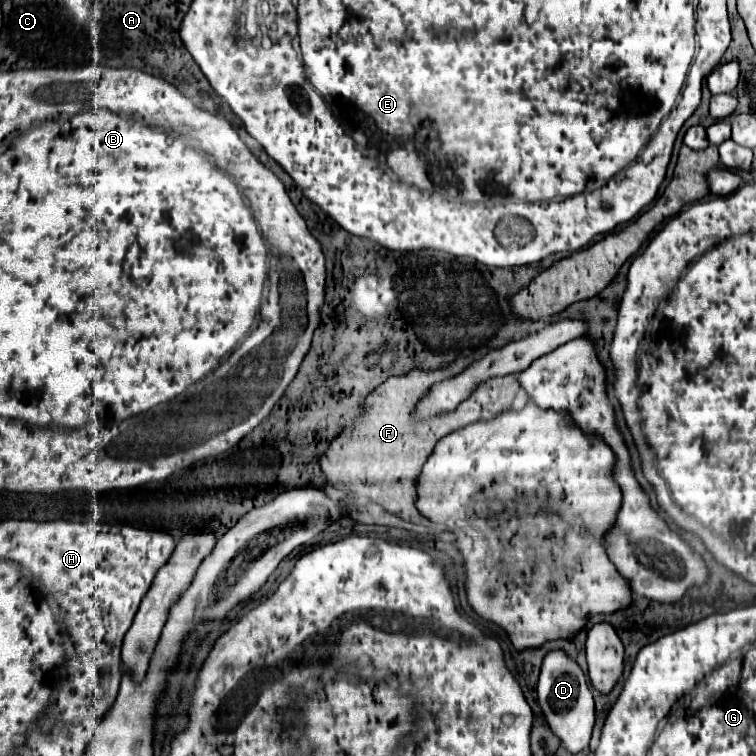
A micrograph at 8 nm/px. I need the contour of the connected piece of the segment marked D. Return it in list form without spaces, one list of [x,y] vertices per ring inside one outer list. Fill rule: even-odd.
[[[554,649],[544,657],[538,681],[538,703],[550,729],[560,737],[562,745],[570,753],[578,753],[588,747],[594,727],[594,697],[584,671],[562,649]]]

